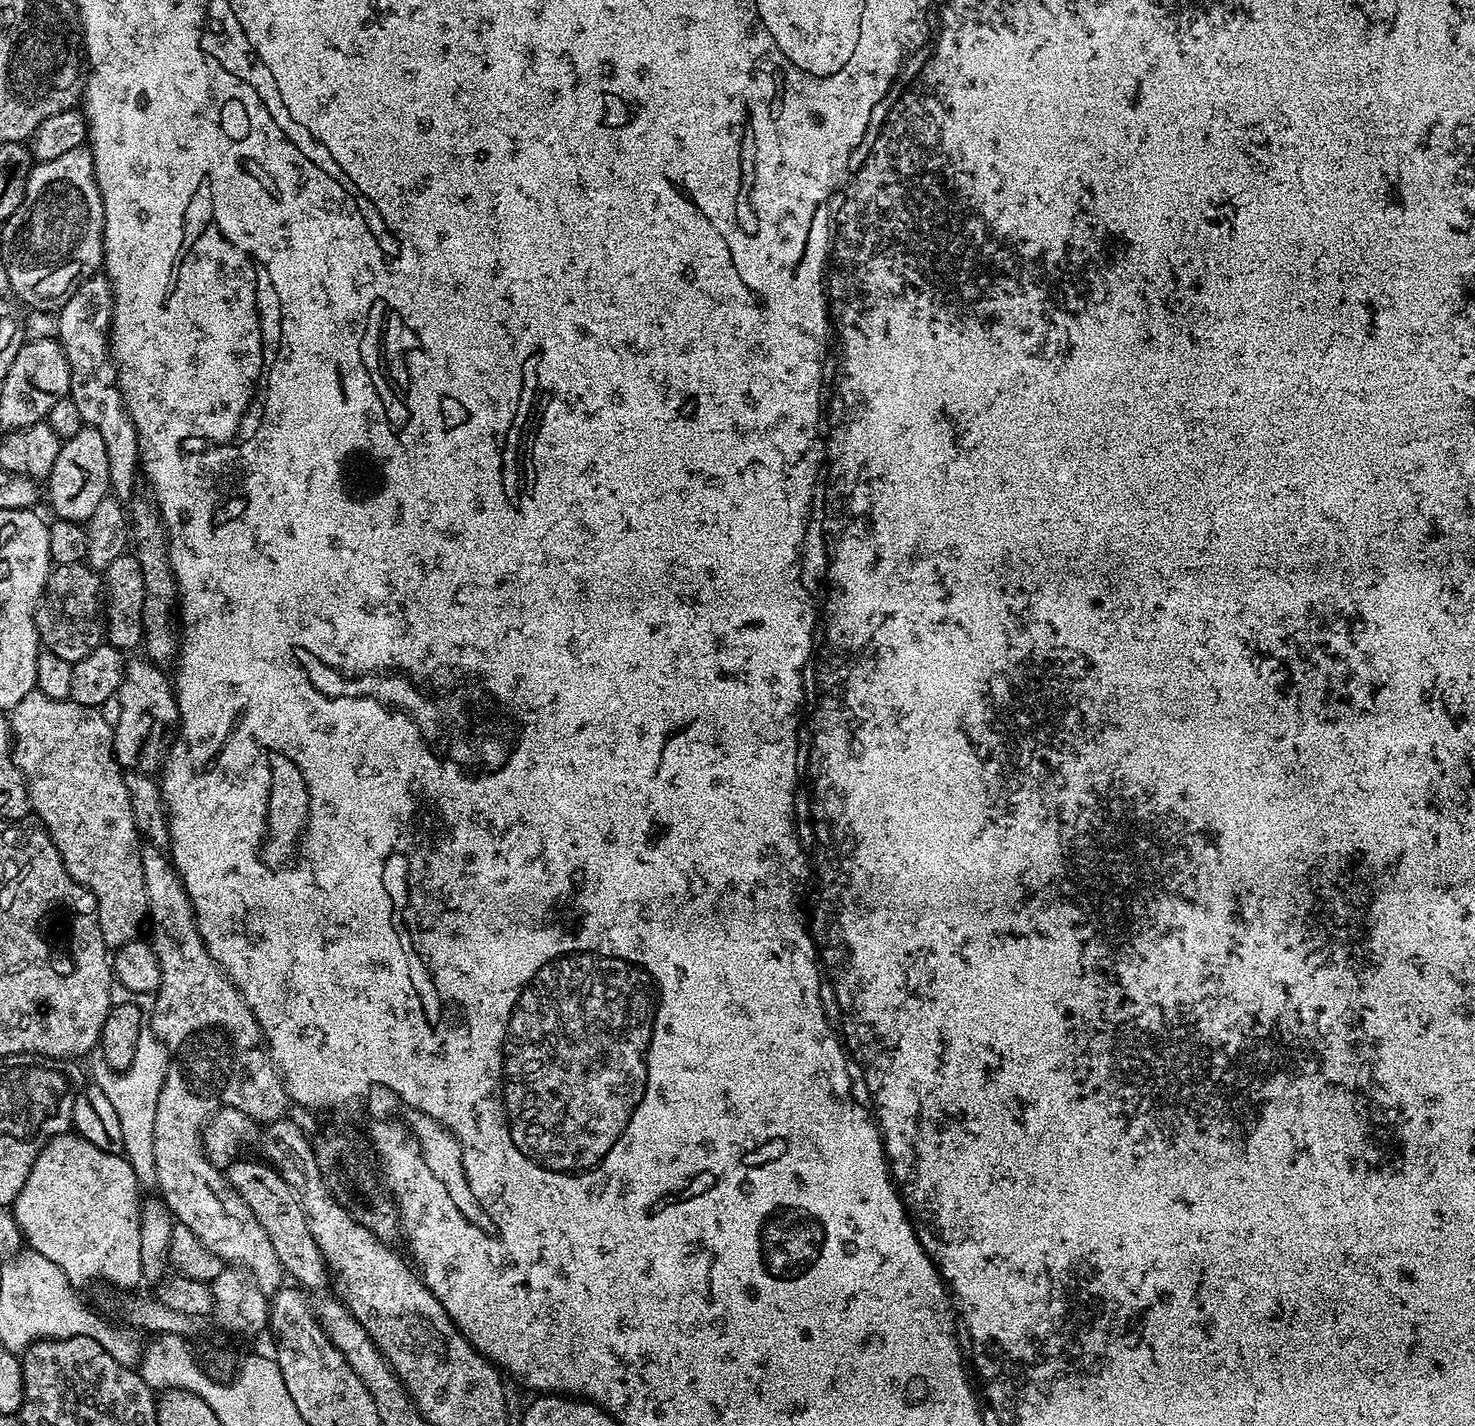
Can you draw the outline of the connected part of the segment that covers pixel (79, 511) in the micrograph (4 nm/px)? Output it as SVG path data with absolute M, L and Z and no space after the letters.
M84 427L74 434L74 438L63 441L58 450L58 462L54 462L54 470L49 474L46 481L46 500L52 503L52 508L56 511L55 515L62 520L69 520L75 524L87 522L90 514L98 507L98 502L102 502L104 496L109 495L110 489L108 479L110 478L110 462L106 458L106 442L102 442L102 434L98 430Z

